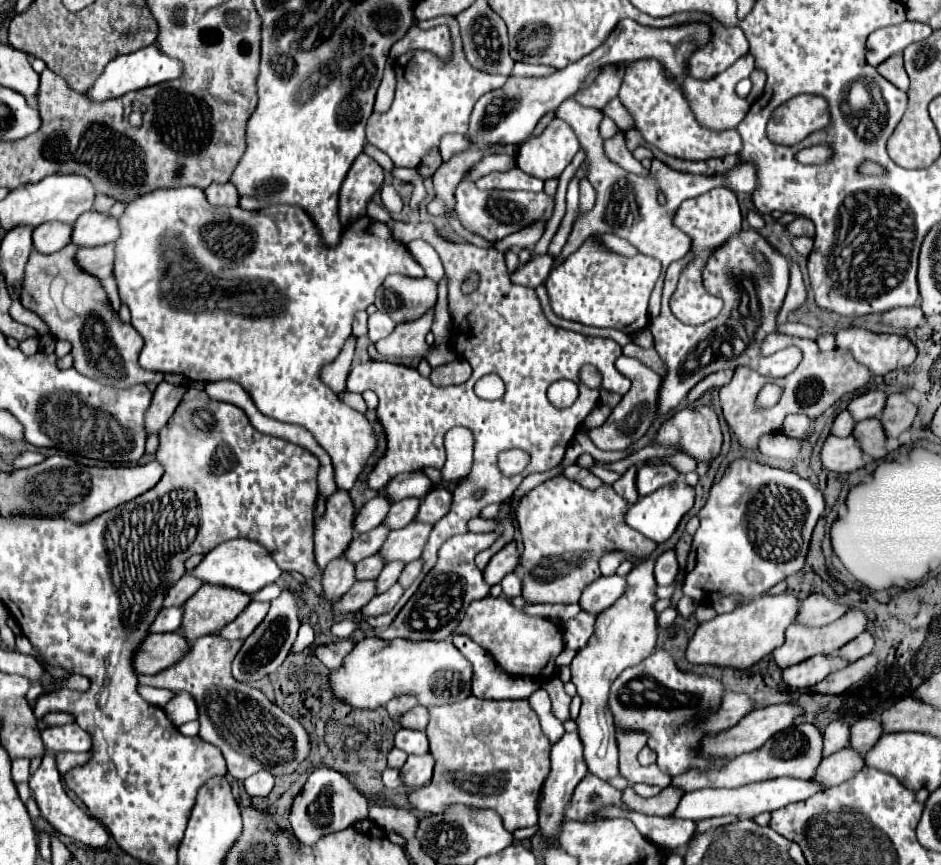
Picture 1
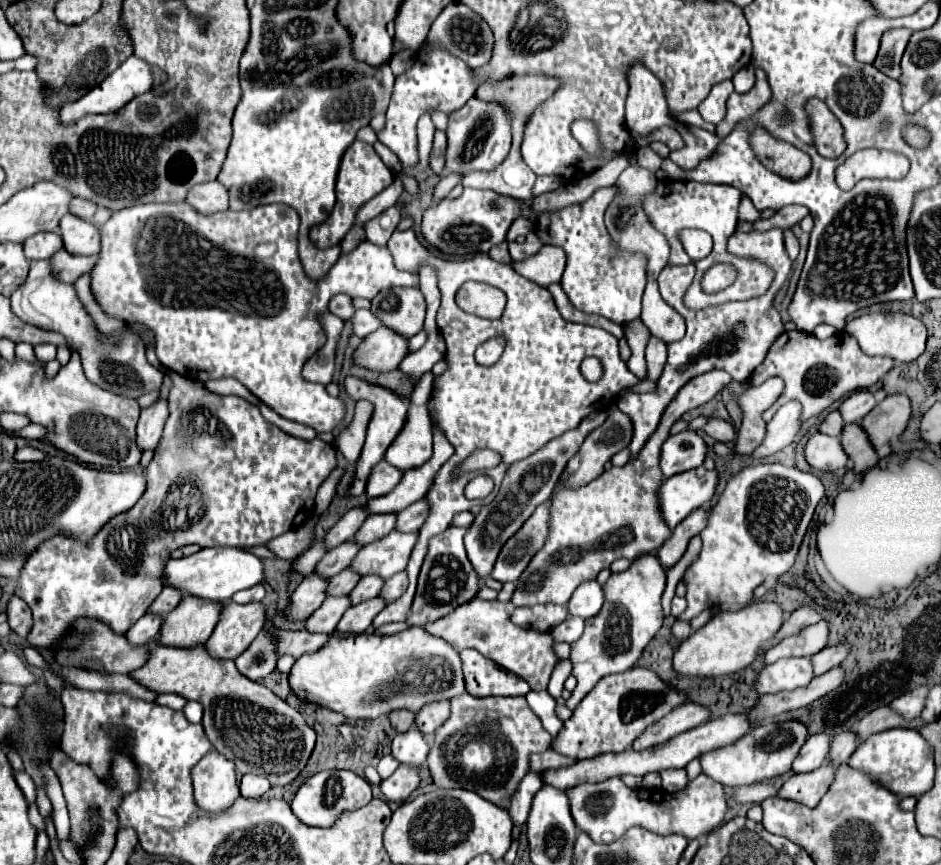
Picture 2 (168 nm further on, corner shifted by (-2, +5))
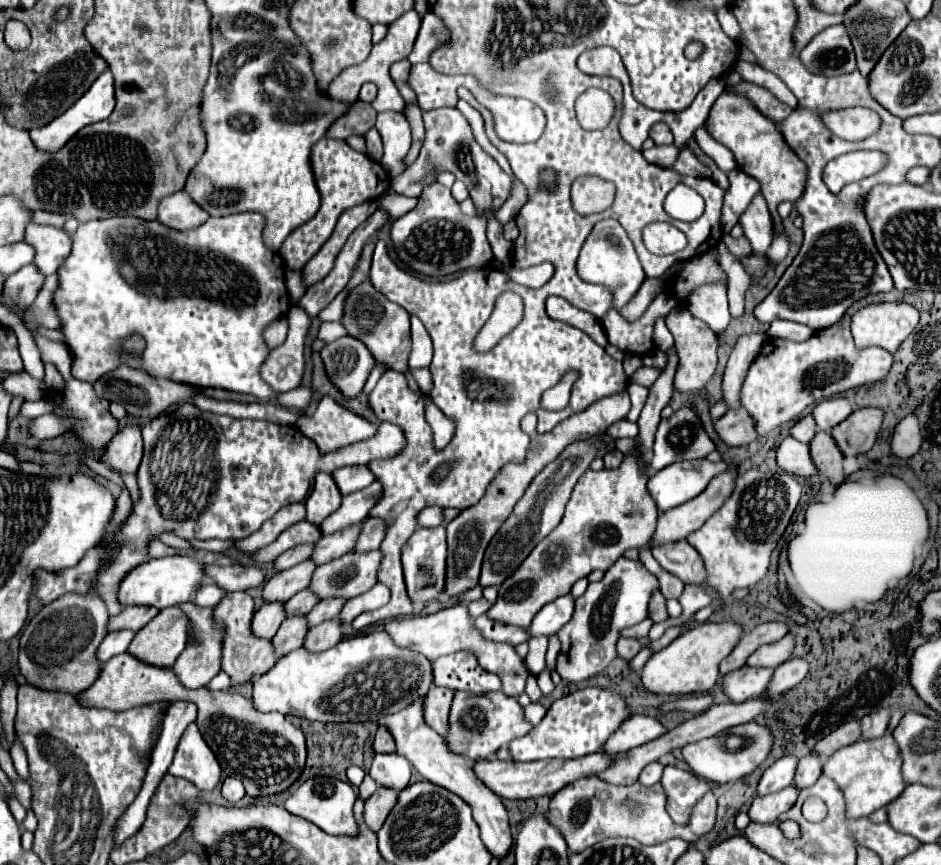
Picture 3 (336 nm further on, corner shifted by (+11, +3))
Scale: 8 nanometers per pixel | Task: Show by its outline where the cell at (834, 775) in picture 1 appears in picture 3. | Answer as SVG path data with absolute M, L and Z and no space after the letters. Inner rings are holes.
M789 786L777 794L769 794L765 798L755 798L747 814L749 814L751 822L757 822L757 824L769 824L771 822L773 824L779 820L779 814L787 812L793 806L797 796L799 796L799 790Z

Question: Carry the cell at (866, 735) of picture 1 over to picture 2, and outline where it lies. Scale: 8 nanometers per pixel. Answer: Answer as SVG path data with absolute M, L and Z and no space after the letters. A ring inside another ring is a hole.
M846 730L834 736L828 758L834 760L834 764L846 764L856 748L858 748L858 734L854 730Z

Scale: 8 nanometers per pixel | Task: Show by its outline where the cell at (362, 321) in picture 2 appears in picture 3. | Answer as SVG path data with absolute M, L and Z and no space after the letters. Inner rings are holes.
M323 322L319 326L319 340L323 340L323 342L333 342L341 336L345 336L341 322Z

